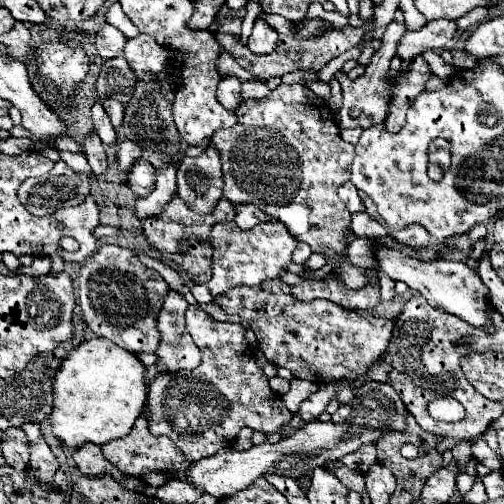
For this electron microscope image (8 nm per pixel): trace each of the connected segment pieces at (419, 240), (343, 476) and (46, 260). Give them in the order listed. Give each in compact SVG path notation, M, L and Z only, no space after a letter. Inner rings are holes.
M410 227L404 231L390 231L390 237L394 237L400 245L406 245L412 249L426 249L430 245L430 235L422 227Z
M340 467L340 469L336 471L336 477L338 477L348 489L354 489L354 491L358 491L358 493L366 493L364 477L362 477L362 475L358 475L358 473L354 473L354 471L346 469L346 467Z
M36 256L33 264L30 266L21 265L17 275L28 275L33 277L39 277L46 275L51 270L51 260L48 256Z

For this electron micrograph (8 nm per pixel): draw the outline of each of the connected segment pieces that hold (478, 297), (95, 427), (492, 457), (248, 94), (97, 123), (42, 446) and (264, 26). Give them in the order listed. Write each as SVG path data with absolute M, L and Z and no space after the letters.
M374 245L372 251L374 251L374 257L376 257L376 267L380 271L384 271L394 281L404 281L410 289L424 295L426 301L432 307L454 313L460 319L468 321L470 325L478 325L478 327L484 327L484 329L486 329L486 325L490 325L486 311L484 311L484 305L490 299L488 287L482 283L478 273L472 271L466 263L446 261L446 259L418 261L414 257L406 257L398 249L390 249L390 247L384 247L384 245Z
M92 337L80 343L60 365L54 381L54 409L50 415L54 435L68 447L84 443L104 445L130 433L146 403L146 367L142 361L114 341Z
M474 437L474 441L470 441L470 445L472 445L472 453L474 453L474 457L476 457L482 465L490 467L492 471L494 471L494 469L502 469L502 461L500 461L500 457L488 447L488 443L484 441L484 437Z
M244 81L242 82L241 95L242 101L248 99L261 99L267 97L271 93L265 83L260 81Z
M96 101L92 105L92 123L94 123L94 131L98 133L98 137L102 139L102 143L110 145L110 143L116 141L116 131L114 131L114 127L110 123L110 117L106 115L106 111L104 111L104 107L102 107L100 101Z
M24 423L22 425L24 433L28 435L30 441L30 467L36 471L36 479L40 483L48 483L54 479L54 473L58 469L58 461L50 449L50 445L46 443L42 431L40 431L40 423Z
M262 17L256 19L252 35L248 39L248 47L254 53L272 53L276 49L278 31L274 31Z

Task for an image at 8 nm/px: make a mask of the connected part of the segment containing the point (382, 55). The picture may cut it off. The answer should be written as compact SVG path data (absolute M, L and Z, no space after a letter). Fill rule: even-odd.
M396 9L396 15L392 19L392 23L386 25L384 37L380 39L380 49L374 51L370 63L366 65L366 73L358 79L348 79L342 71L338 73L338 81L342 85L342 107L338 111L338 125L348 125L348 127L372 127L372 125L380 125L386 119L386 103L390 99L390 87L388 87L388 69L390 69L390 59L396 55L396 45L402 39L402 35L406 33L406 25L402 25L402 9ZM358 107L362 109L362 113L358 117L350 117L350 109Z

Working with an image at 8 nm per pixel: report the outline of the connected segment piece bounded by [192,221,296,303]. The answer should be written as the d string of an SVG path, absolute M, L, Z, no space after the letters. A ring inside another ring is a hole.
M224 221L224 223L216 223L214 229L210 231L210 245L214 251L212 277L210 277L210 281L206 281L202 285L192 285L192 295L198 303L210 303L216 295L220 295L220 293L224 293L236 285L262 285L266 279L280 277L280 273L284 273L288 269L288 265L292 263L290 257L292 257L292 251L296 247L296 241L294 241L294 237L288 235L288 229L280 221L262 221L254 229L248 229L248 231L242 231L232 221Z

